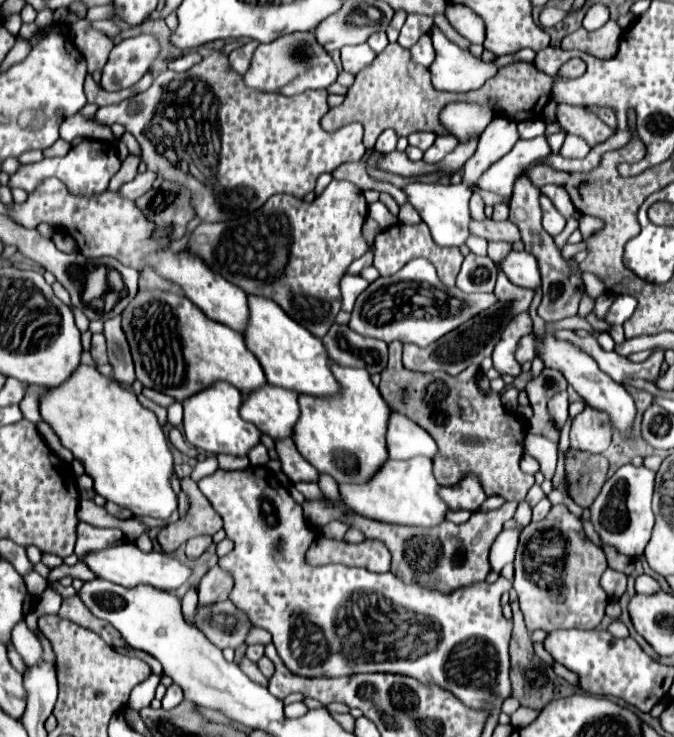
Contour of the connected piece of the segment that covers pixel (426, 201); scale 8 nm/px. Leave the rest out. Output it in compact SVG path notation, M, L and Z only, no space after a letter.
M466 163L463 166L462 183L458 185L446 185L446 183L412 183L404 187L410 205L420 213L422 221L428 225L432 239L442 245L442 247L462 247L466 239L470 237L470 197L472 191L468 189L480 175L476 169L466 169Z

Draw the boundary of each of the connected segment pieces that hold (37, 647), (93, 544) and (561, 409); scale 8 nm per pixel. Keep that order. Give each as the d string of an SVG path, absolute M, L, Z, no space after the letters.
M18 623L16 629L12 631L12 645L24 659L26 667L34 667L36 663L42 661L42 645L38 637L26 627L26 623Z
M78 523L78 541L74 553L78 555L78 559L84 559L84 555L92 551L102 551L106 547L120 543L122 537L124 535L120 529L104 529L88 523Z
M558 393L548 401L548 413L552 415L558 431L562 431L564 423L568 421L568 397L566 397L566 393Z

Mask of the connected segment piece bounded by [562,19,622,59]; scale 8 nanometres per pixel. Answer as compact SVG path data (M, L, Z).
M612 19L598 31L586 31L584 27L580 27L578 31L562 39L562 49L588 51L598 59L608 59L608 57L614 57L618 51L620 33L622 33L620 25Z

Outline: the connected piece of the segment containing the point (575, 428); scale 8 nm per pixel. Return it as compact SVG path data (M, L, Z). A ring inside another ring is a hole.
M586 407L580 415L572 419L570 427L570 447L588 453L604 453L612 439L612 427L608 415Z

